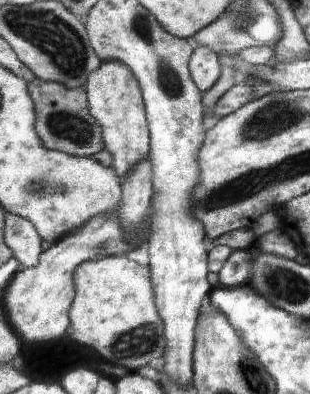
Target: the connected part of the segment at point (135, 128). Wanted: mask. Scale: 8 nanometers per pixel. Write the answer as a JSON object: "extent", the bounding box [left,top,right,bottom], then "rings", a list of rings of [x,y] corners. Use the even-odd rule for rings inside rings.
{"extent":[84,61,150,177],"rings":[[[104,61],[89,74],[84,89],[87,91],[87,103],[91,115],[96,122],[99,122],[104,146],[114,159],[112,167],[120,177],[124,177],[128,172],[132,172],[136,165],[146,160],[150,150],[150,133],[141,86],[127,63]]]}

